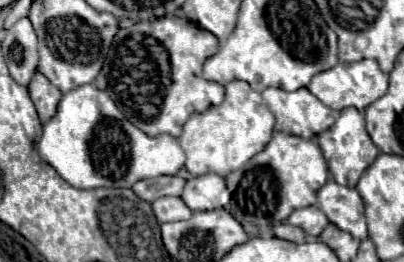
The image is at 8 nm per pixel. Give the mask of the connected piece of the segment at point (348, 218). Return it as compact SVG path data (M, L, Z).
M328 180L318 190L318 208L328 216L332 224L340 230L352 234L356 240L366 240L366 218L364 218L364 202L356 188L340 186L334 180Z

